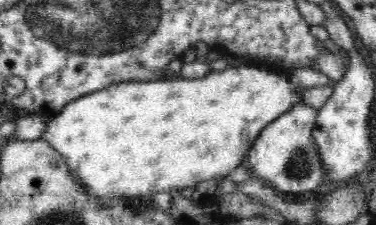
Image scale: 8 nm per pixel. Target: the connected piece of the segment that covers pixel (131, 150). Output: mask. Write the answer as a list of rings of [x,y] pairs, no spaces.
[[[253,62],[244,63],[240,66],[232,66],[219,72],[210,71],[204,77],[198,79],[184,79],[182,77],[169,77],[162,80],[120,81],[107,88],[95,91],[90,95],[82,96],[68,103],[54,116],[46,117],[47,122],[42,134],[42,139],[47,141],[67,163],[69,170],[78,178],[83,185],[85,192],[90,197],[126,197],[134,202],[140,202],[141,197],[148,197],[154,193],[172,193],[172,189],[196,186],[202,181],[228,178],[230,171],[240,166],[242,158],[247,155],[258,134],[278,116],[286,113],[292,106],[298,105],[301,101],[301,89],[294,86],[292,76],[286,71],[255,65]]]

